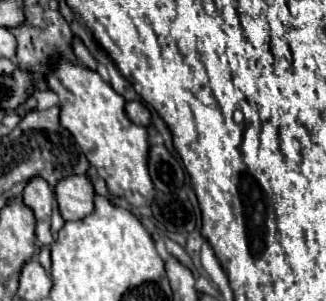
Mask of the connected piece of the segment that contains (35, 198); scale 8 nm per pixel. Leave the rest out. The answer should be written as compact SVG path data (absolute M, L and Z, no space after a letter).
M34 177L34 181L30 181L22 193L24 203L34 211L36 217L36 237L42 245L52 245L54 243L54 233L50 229L50 215L52 215L52 207L54 207L54 191L50 189L50 185L46 185L46 181L42 181L40 177Z

